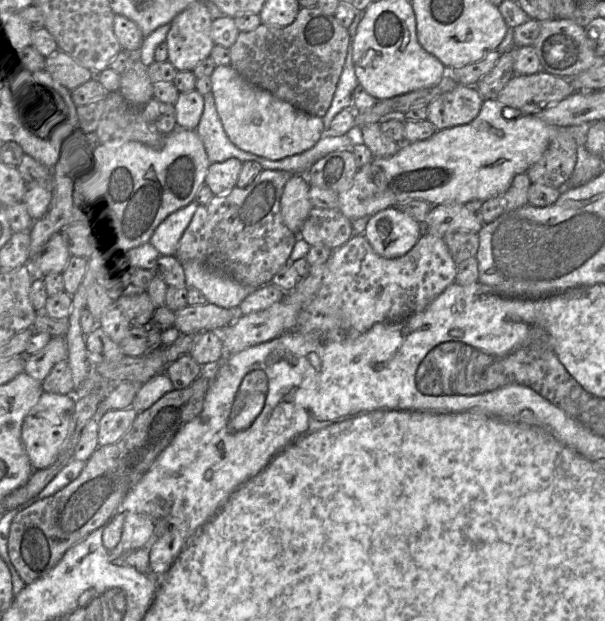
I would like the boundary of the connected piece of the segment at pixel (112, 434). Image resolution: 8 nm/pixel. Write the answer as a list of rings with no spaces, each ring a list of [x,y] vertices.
[[[126,409],[109,410],[98,418],[98,446],[106,446],[117,442],[131,427],[137,411]]]

